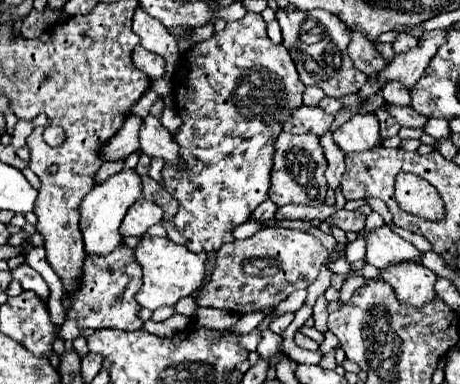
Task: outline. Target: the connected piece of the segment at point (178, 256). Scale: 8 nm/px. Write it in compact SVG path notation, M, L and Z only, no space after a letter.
M144 235L144 239L136 247L136 261L144 269L144 287L138 291L136 299L142 307L154 311L164 305L176 305L182 297L194 295L202 287L206 277L208 253L194 253L182 245L172 243L170 239Z

